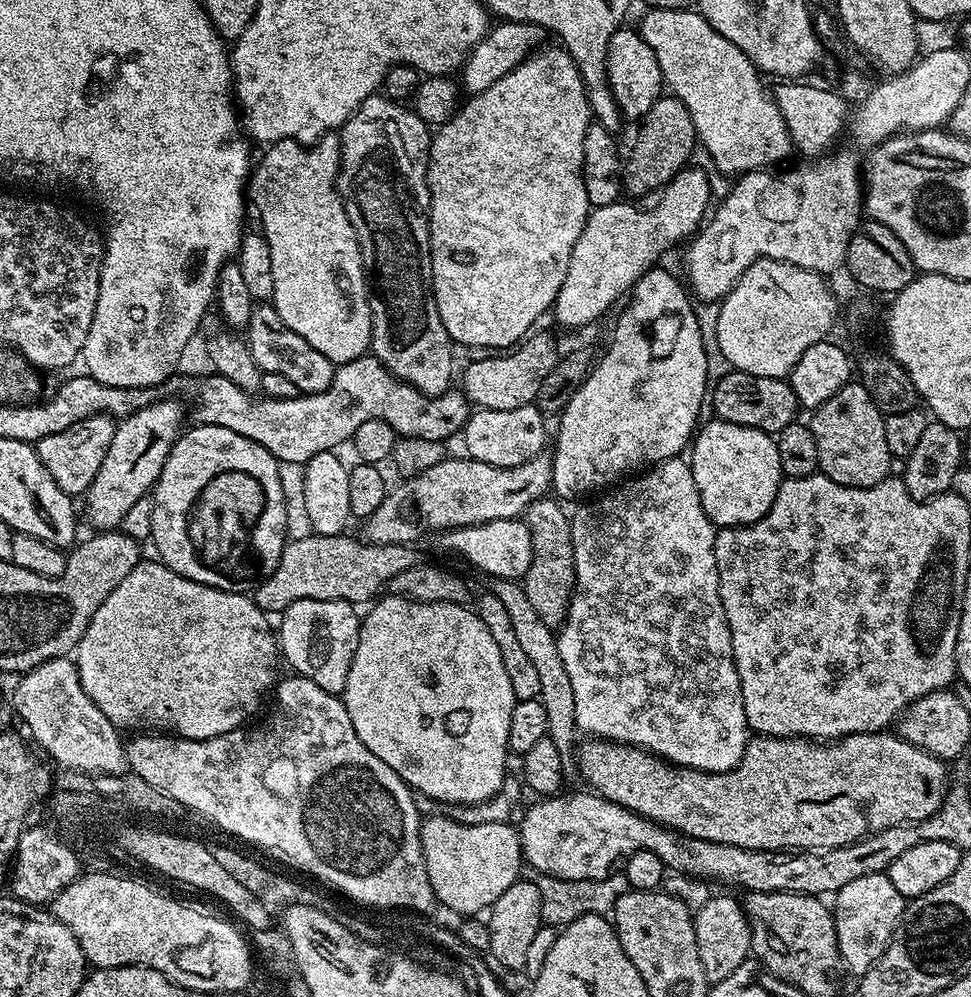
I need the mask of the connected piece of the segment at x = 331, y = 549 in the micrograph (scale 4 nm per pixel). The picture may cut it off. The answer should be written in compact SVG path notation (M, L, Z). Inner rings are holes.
M313 534L301 540L289 539L276 569L255 585L252 601L265 614L282 613L294 602L306 598L341 600L353 606L367 605L385 591L383 588L391 585L393 578L417 563L418 557L407 544L370 544L348 535Z

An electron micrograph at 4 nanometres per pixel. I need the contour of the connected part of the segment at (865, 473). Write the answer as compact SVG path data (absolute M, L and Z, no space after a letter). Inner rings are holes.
M849 382L834 394L821 408L811 413L810 427L814 434L814 442L818 442L819 471L828 476L834 482L851 488L873 488L878 482L889 479L894 463L892 451L886 446L886 430L884 429L884 416L880 408L870 398L870 394L864 389L863 383Z

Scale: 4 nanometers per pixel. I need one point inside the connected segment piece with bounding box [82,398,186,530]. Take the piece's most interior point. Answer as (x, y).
(143, 440)

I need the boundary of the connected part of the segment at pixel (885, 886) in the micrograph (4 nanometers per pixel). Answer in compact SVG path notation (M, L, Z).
M866 874L846 882L840 892L835 893L834 915L836 917L836 937L843 967L848 967L856 978L866 975L882 958L888 949L888 943L897 935L901 927L906 897L894 890L887 874Z

